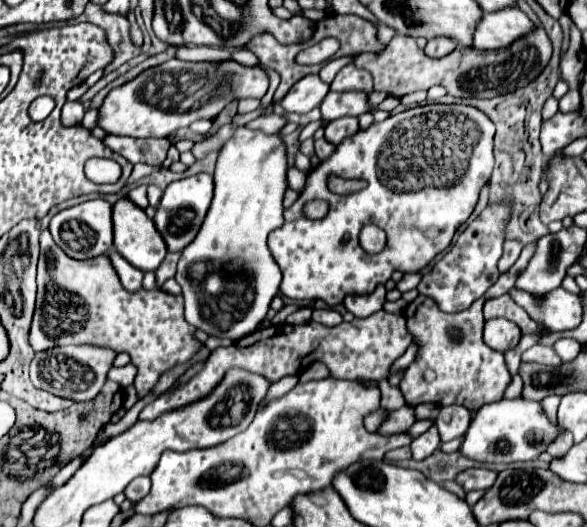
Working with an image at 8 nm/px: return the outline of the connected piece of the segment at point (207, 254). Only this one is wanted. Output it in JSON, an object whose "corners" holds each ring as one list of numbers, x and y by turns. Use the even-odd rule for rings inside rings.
{"corners":[[237,128,235,136,221,148,217,166,215,166,215,198,211,202,211,208,207,212,207,218,205,218,199,234,183,250,179,266,177,266,177,274,175,274,175,280,183,288,185,318,197,330,203,330,209,336,217,336,217,338,239,340,239,338,255,332,257,324,265,318,273,296,279,292,279,282,281,282,281,270,275,264,275,258,271,256,271,250,267,246,267,236,271,230,281,228,285,222,283,198,289,188,287,186,287,168,289,168,287,166,287,148,281,138,281,132,265,134,263,130],[221,266,229,270,229,272,221,272,223,276,219,274],[223,282,225,282,227,302,223,302]]}

